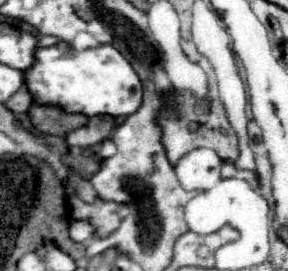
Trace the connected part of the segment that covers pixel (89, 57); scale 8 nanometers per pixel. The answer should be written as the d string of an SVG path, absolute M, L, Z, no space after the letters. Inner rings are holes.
M61 43L37 49L33 65L25 69L25 85L37 105L55 105L67 113L83 113L87 117L123 117L135 113L141 105L141 81L131 63L113 45L75 51Z

